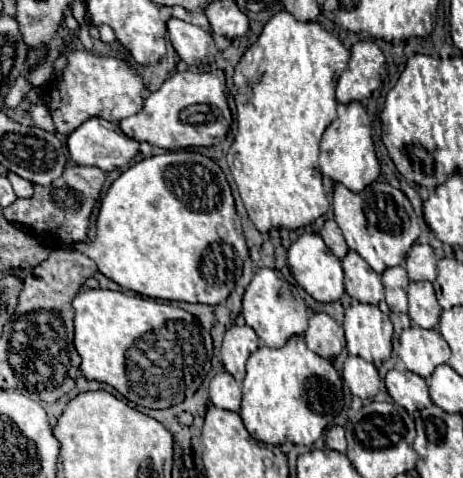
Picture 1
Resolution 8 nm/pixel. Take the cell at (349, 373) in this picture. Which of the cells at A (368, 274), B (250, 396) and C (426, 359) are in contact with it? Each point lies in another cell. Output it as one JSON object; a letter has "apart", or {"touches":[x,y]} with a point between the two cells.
{"A":"apart","B":{"touches":[342,381]},"C":"apart"}

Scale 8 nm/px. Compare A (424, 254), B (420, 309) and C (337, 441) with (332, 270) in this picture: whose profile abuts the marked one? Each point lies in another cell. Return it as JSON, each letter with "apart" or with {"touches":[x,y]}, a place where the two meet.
{"A":"apart","B":"apart","C":"apart"}

